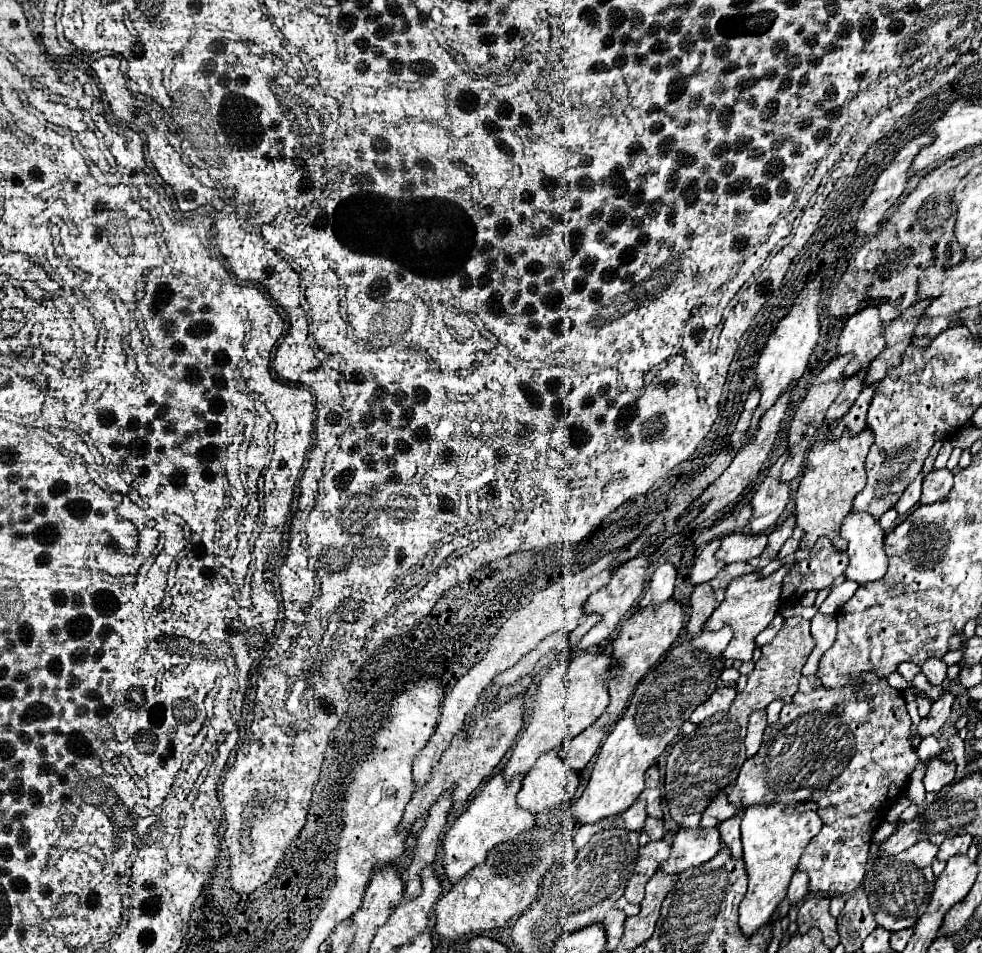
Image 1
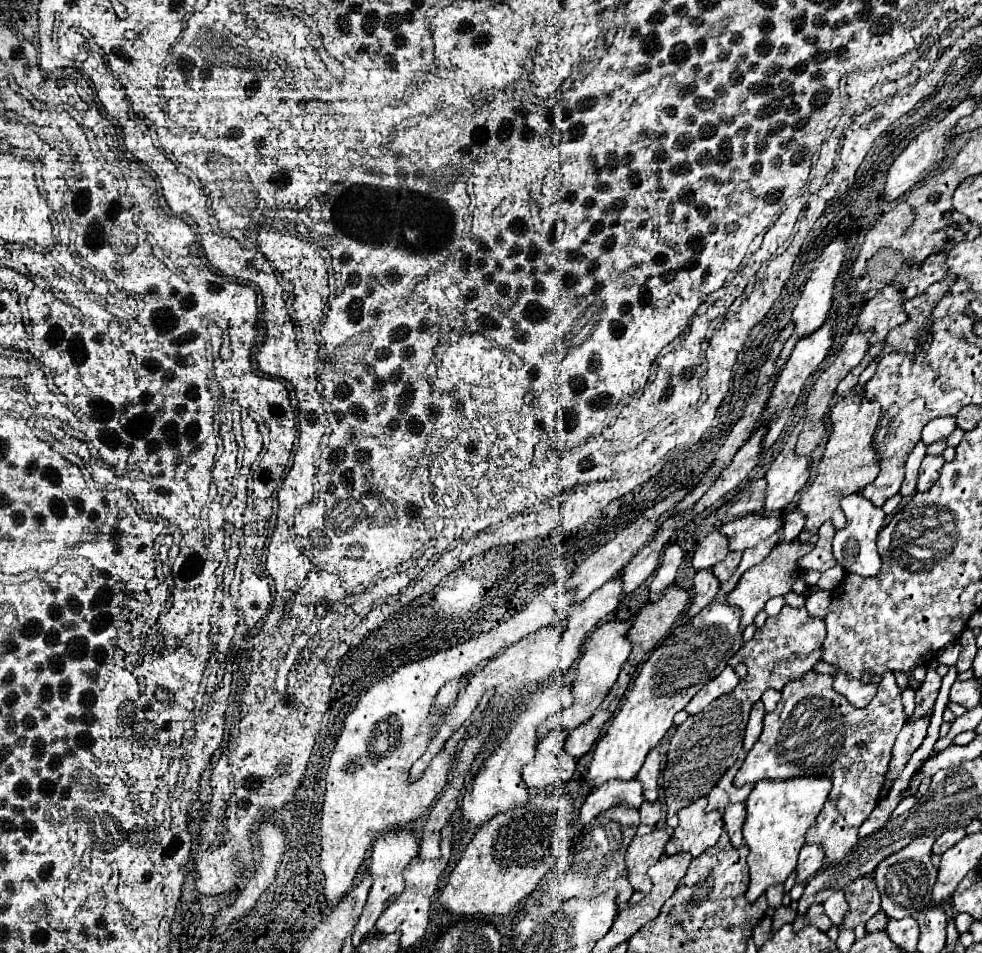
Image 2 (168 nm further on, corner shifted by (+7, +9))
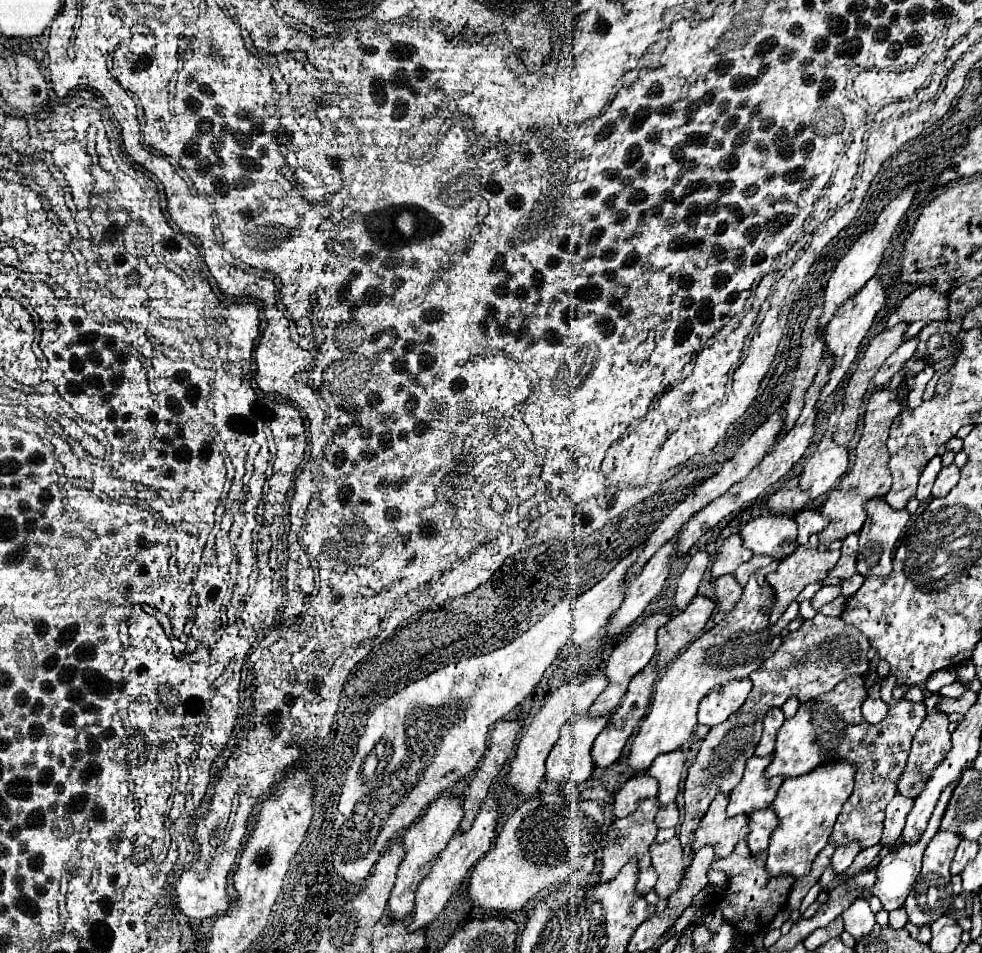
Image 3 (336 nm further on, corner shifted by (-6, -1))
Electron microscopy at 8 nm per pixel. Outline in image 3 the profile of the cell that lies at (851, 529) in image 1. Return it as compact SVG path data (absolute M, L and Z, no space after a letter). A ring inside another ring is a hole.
M870 499L866 505L866 523L860 531L860 543L858 543L858 557L856 557L856 569L860 575L868 577L868 575L878 575L884 577L892 571L892 555L894 555L894 547L896 541L902 533L902 529L906 527L908 521L908 511L896 511L892 507L888 507L888 503L884 499Z

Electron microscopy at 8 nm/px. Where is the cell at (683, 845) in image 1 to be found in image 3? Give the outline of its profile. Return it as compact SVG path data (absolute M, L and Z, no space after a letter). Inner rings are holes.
M720 793L710 803L706 815L700 821L700 827L694 833L692 853L704 845L714 847L716 859L724 859L734 851L734 845L748 835L748 817L728 817L726 815L728 795Z

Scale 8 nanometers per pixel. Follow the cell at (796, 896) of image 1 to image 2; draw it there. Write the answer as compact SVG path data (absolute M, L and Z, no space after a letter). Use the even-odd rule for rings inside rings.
M803 845L801 853L799 853L799 883L805 883L809 877L813 877L817 871L821 871L823 867L823 849L819 849L819 845Z

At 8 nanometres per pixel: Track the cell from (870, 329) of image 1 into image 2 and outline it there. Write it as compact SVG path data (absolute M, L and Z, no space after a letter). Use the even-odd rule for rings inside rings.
M889 285L883 287L873 299L869 299L857 319L859 331L873 329L873 343L883 341L885 335L907 321L907 313L903 311L903 293L901 287Z

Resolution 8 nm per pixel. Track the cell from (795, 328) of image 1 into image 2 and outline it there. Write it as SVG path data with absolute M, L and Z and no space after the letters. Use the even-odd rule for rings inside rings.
M839 235L837 239L833 239L833 241L823 249L821 257L815 261L815 269L813 269L813 273L811 273L811 277L809 277L809 281L807 281L807 285L805 285L805 291L801 293L801 299L799 299L795 311L793 311L793 317L791 317L791 319L795 321L795 329L793 329L793 335L789 337L789 341L785 343L785 347L783 347L781 355L779 355L779 361L777 361L777 367L779 367L779 369L787 363L787 357L791 355L793 347L797 345L797 341L803 339L805 335L811 335L813 331L817 331L817 329L823 325L823 321L827 319L827 313L829 313L829 309L831 309L831 305L833 305L835 281L837 281L837 277L839 277L839 273L841 273L841 269L843 269L845 251L847 251L847 237L845 237L845 235Z

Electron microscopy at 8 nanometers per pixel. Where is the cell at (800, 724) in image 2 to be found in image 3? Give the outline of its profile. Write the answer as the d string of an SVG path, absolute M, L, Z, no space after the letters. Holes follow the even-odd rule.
M848 677L828 691L828 695L802 703L798 713L784 721L778 731L774 759L766 767L764 777L798 777L814 771L820 765L838 761L852 763L856 767L854 789L844 803L828 841L834 845L856 841L862 849L870 847L882 839L884 809L898 791L896 785L904 771L912 737L924 721L924 715L924 703L900 699L892 701L888 715L880 723L872 725L860 713L860 677Z

